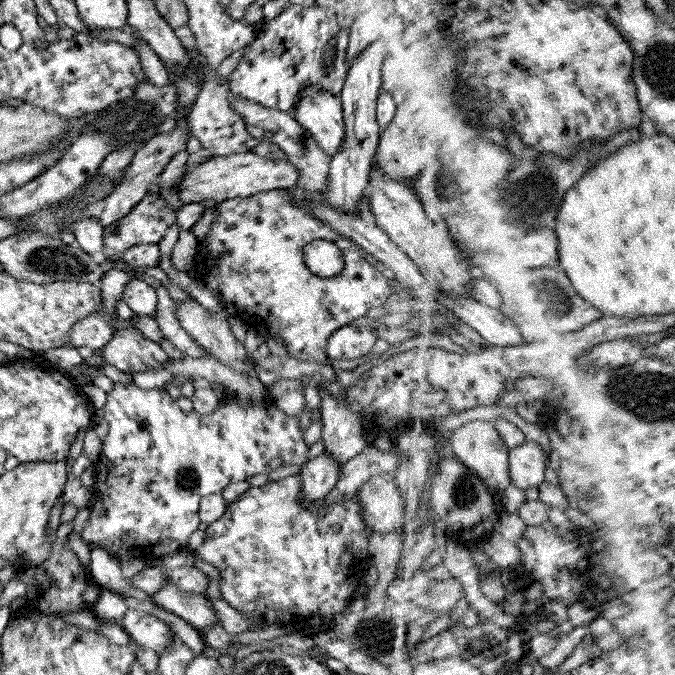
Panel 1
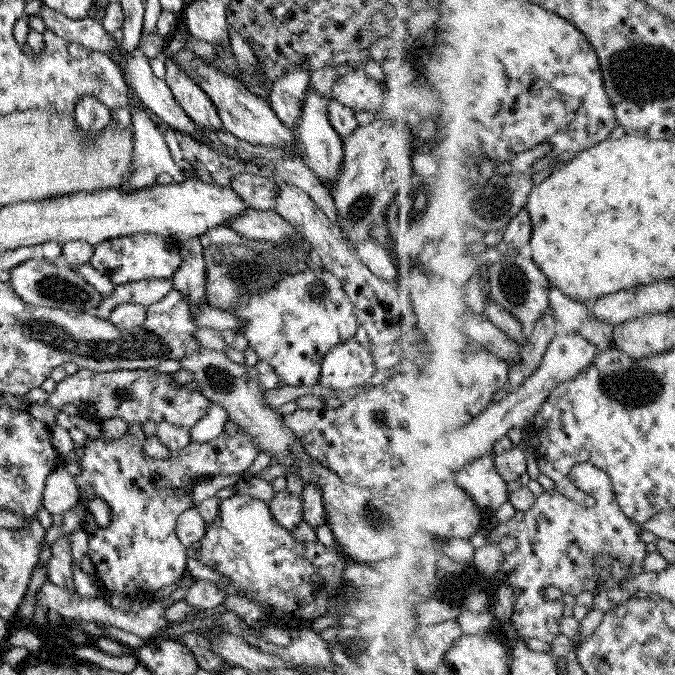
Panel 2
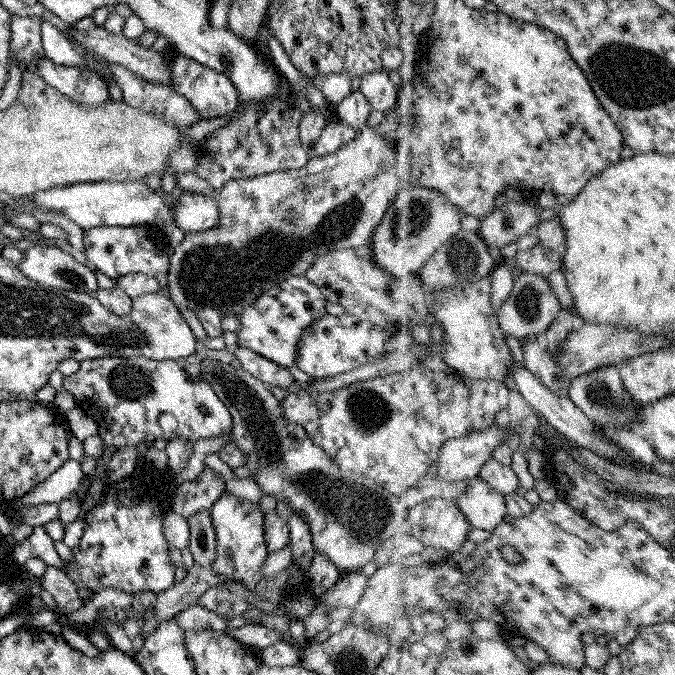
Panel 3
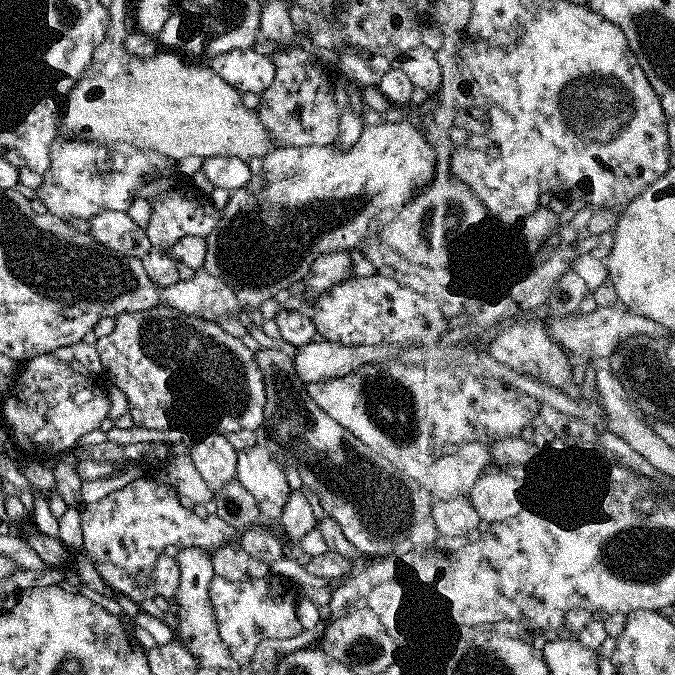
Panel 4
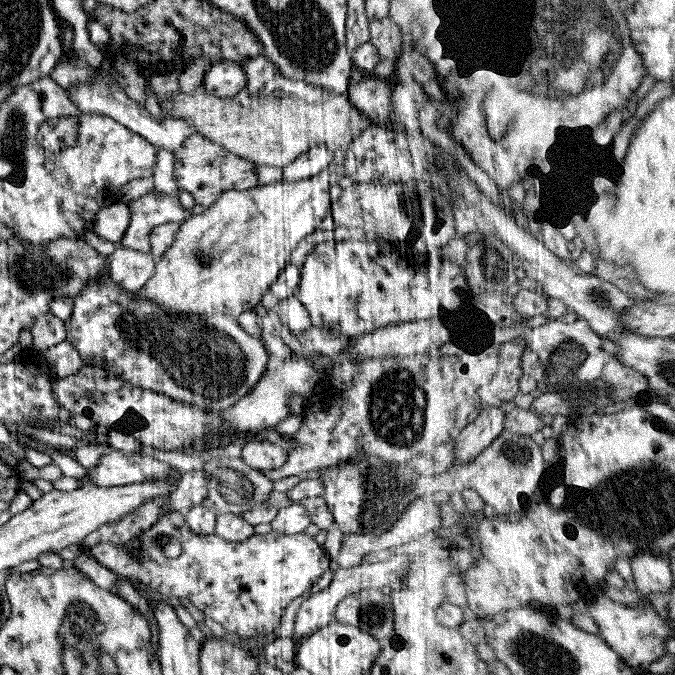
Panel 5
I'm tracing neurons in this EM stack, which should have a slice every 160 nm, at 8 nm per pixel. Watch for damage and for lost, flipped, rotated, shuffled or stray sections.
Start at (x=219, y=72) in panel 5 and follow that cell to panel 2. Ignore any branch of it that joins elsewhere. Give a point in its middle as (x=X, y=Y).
(x=194, y=103)

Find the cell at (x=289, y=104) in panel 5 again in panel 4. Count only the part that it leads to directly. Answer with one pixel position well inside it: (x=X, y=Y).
(x=157, y=103)

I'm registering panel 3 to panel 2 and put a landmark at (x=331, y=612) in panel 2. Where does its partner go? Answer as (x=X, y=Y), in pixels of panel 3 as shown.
(x=322, y=617)

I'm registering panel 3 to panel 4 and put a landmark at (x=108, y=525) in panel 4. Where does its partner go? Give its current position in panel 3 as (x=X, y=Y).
(x=79, y=566)

